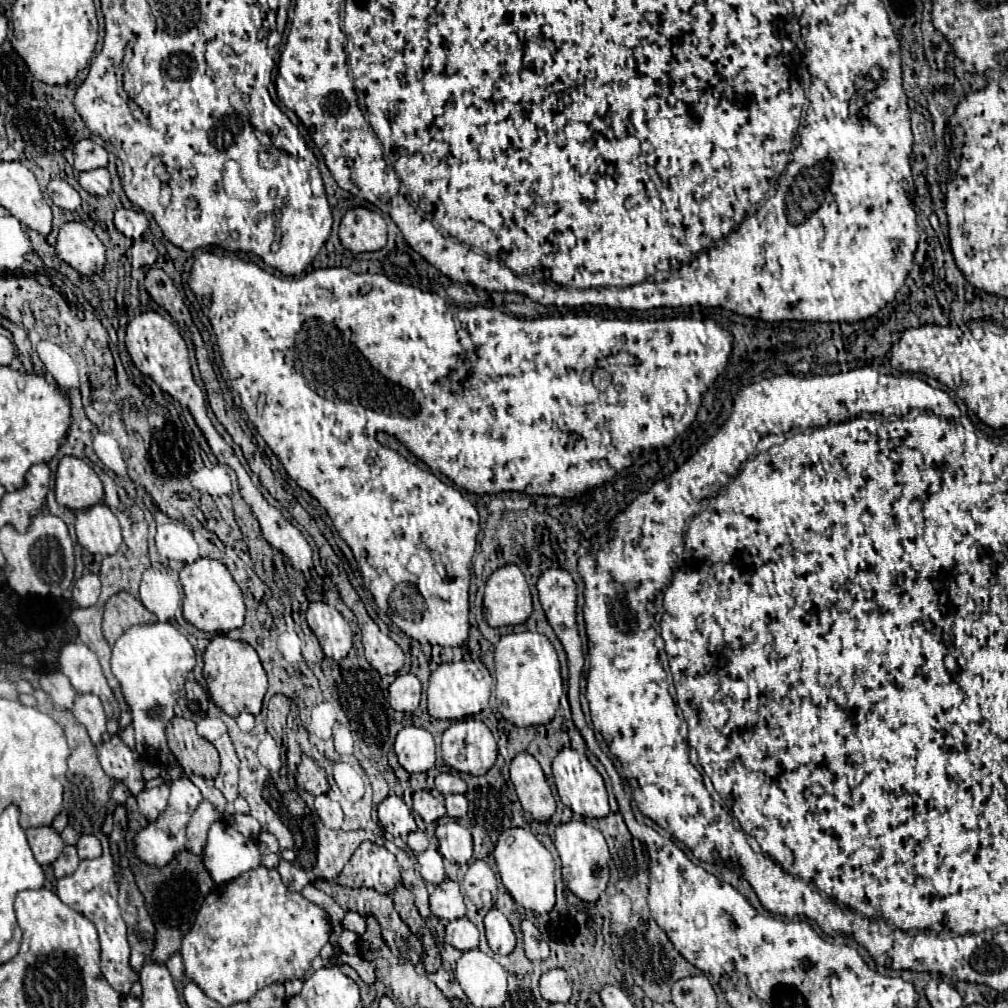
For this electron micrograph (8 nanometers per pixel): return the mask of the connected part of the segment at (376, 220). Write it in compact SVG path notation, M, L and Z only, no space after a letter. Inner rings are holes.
M354 208L344 214L338 236L350 252L374 252L386 244L386 222L378 212Z

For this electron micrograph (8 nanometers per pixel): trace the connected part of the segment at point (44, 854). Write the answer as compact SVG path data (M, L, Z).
M38 826L38 828L28 828L26 830L30 848L34 852L34 858L38 864L52 864L60 852L64 850L64 842L60 834L52 826Z

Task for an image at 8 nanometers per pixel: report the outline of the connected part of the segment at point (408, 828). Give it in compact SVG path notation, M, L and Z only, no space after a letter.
M390 794L384 798L384 802L378 806L378 820L384 826L386 836L390 838L406 838L410 832L416 830L416 822L408 806L398 798L396 794Z

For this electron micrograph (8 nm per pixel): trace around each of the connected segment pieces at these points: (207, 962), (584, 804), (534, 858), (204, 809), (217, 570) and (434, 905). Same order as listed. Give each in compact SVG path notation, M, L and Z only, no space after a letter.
M260 866L252 872L240 874L228 884L216 886L206 896L196 916L196 924L182 940L184 950L180 950L180 954L184 954L184 976L222 1006L248 1002L258 990L270 984L304 978L312 968L312 960L320 954L324 944L328 944L332 934L330 928L330 914L324 908L306 900L300 892L288 890L276 868Z
M562 748L556 754L556 758L552 760L552 774L554 774L554 782L556 782L556 788L558 788L560 800L568 808L572 808L572 812L586 816L586 818L602 818L610 812L604 780L600 776L600 772L590 764L586 754L580 754L572 748Z
M514 828L514 830L502 832L496 842L496 848L494 848L494 858L496 858L504 888L510 892L510 896L520 906L524 906L526 910L532 910L536 914L546 914L554 908L554 904L556 904L554 860L552 860L552 854L538 842L538 838L532 832L528 832L524 828Z
M208 800L200 802L200 806L192 814L192 818L188 822L188 828L186 828L188 848L190 848L192 854L202 854L206 838L208 838L208 830L220 818L224 818L224 816L222 816L222 812L216 810L214 804L210 804Z
M200 558L192 564L186 564L180 572L180 582L184 588L184 602L182 602L184 618L190 624L212 634L222 634L222 632L226 634L234 628L242 628L246 614L244 598L240 586L234 582L232 574L222 562L214 558Z
M446 878L442 884L438 884L430 894L430 910L434 916L444 920L462 918L466 912L466 906L464 906L464 896L460 892L458 882L452 882Z

